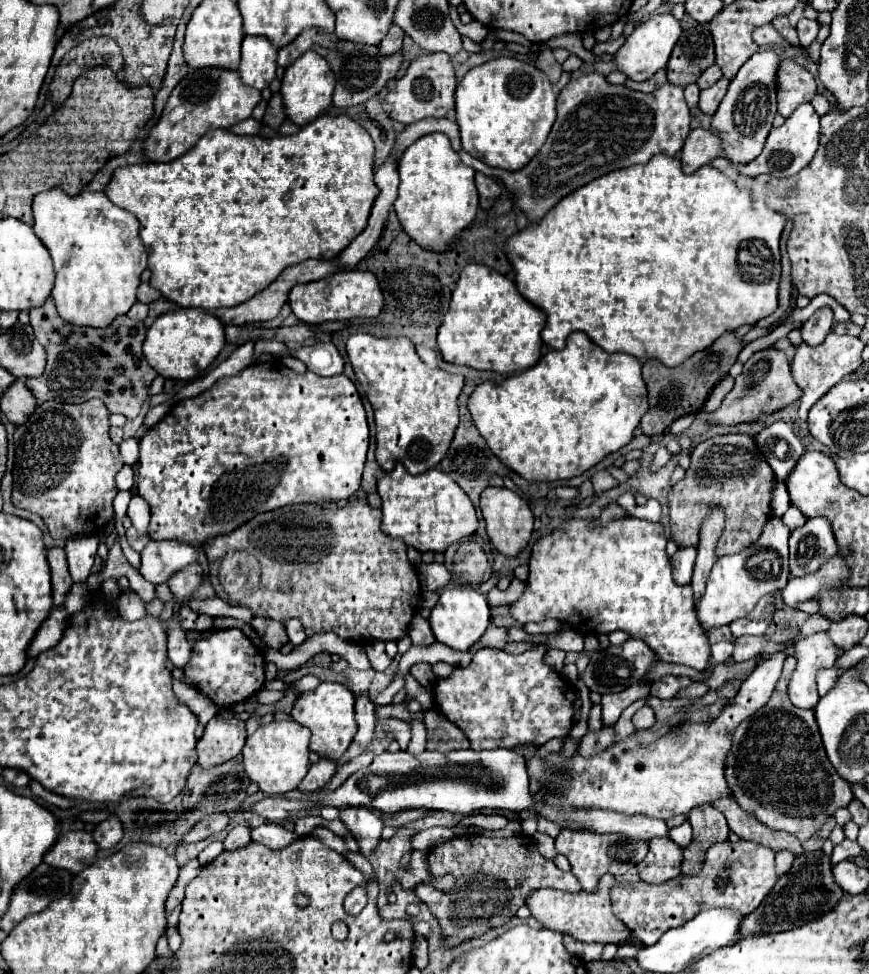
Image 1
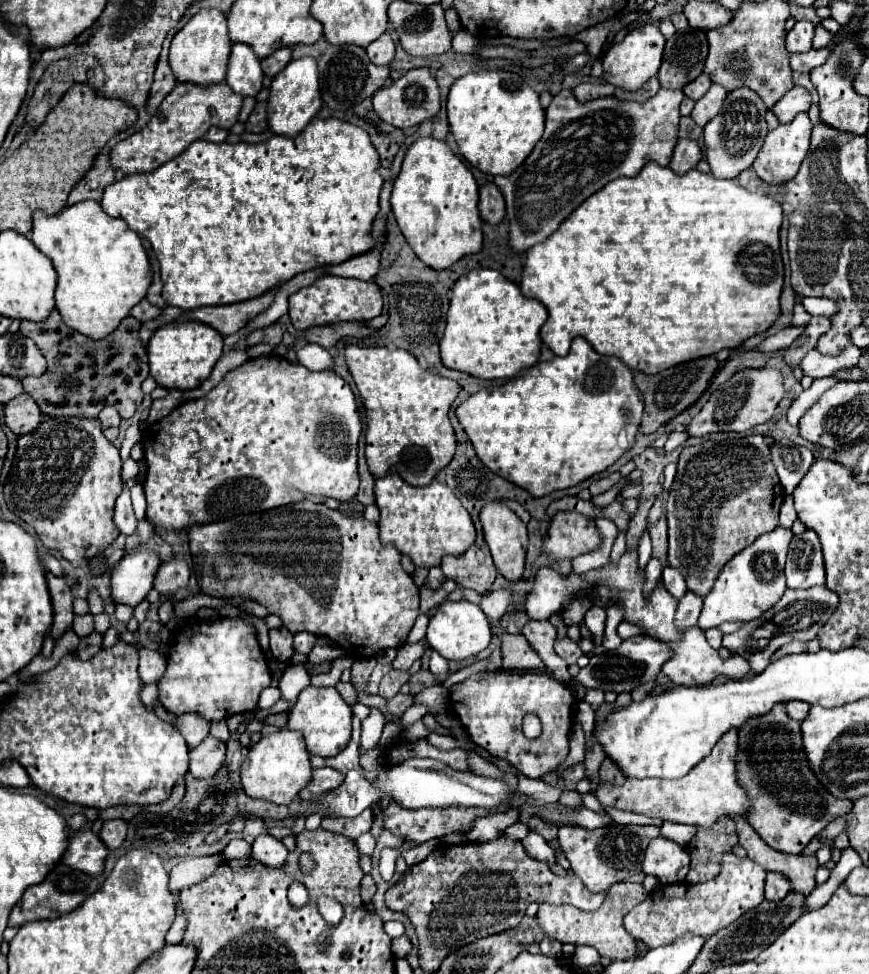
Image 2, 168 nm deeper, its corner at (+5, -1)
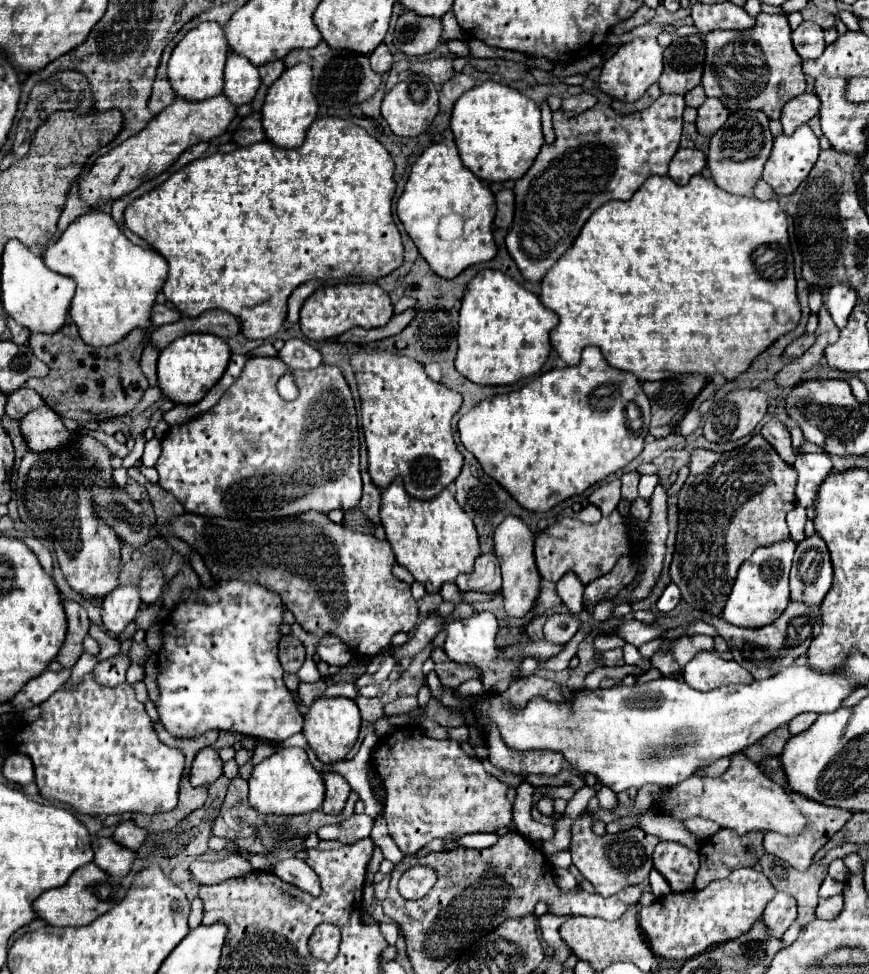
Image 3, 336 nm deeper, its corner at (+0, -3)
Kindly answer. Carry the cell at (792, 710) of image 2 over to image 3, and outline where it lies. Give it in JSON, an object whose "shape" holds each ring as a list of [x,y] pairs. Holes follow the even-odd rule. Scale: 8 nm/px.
{"shape":[[[811,712],[801,714],[801,716],[795,716],[795,718],[789,722],[789,732],[791,732],[791,736],[805,732],[815,720],[817,720],[817,714],[811,714]]]}

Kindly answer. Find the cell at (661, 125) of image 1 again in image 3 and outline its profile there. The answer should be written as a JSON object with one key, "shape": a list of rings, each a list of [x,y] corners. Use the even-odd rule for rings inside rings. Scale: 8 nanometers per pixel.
{"shape":[[[661,94],[649,108],[621,116],[605,104],[595,104],[591,110],[567,120],[561,110],[553,112],[553,128],[557,140],[553,146],[543,146],[529,172],[515,182],[515,220],[505,238],[507,250],[517,262],[525,280],[541,284],[545,272],[573,246],[589,216],[609,200],[629,200],[641,184],[657,174],[667,176],[667,166],[679,148],[685,102],[683,96]]]}

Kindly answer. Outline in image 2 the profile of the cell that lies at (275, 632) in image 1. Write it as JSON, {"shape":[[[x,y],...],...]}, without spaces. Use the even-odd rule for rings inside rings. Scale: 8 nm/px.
{"shape":[[[284,626],[270,630],[270,650],[272,650],[274,658],[278,658],[282,662],[290,660],[290,656],[294,654],[292,638],[294,638],[292,632],[288,632]]]}

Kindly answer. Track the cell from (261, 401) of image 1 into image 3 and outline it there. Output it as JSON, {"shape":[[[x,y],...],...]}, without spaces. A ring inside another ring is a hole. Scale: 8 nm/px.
{"shape":[[[249,358],[245,362],[245,368],[241,376],[231,384],[231,388],[221,396],[221,400],[203,416],[193,418],[185,424],[171,426],[163,440],[161,440],[163,452],[155,464],[159,472],[159,484],[175,494],[175,498],[183,504],[187,512],[199,514],[199,516],[221,516],[221,518],[251,518],[251,520],[269,520],[269,518],[285,518],[285,516],[297,516],[301,512],[317,510],[321,514],[329,514],[331,510],[351,510],[361,500],[361,472],[359,472],[359,432],[357,432],[357,414],[355,414],[355,402],[351,396],[351,390],[339,372],[337,366],[321,364],[315,370],[289,370],[279,358]],[[291,374],[295,380],[295,386],[299,386],[299,396],[295,400],[283,400],[277,392],[277,382],[281,376]]]}

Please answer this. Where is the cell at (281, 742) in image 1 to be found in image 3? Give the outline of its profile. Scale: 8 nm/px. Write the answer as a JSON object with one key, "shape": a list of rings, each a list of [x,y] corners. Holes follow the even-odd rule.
{"shape":[[[283,748],[253,768],[249,778],[249,804],[261,814],[305,814],[321,808],[325,800],[323,776],[313,768],[303,748]]]}

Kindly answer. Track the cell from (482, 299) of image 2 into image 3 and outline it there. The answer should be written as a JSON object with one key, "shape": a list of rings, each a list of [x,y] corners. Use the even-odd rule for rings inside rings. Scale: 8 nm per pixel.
{"shape":[[[481,270],[467,286],[465,296],[461,300],[461,312],[459,312],[459,350],[455,358],[455,368],[459,374],[463,374],[467,380],[477,382],[481,386],[503,386],[503,384],[515,384],[527,376],[537,374],[543,364],[547,362],[547,356],[551,352],[549,332],[559,324],[559,316],[551,310],[547,310],[541,300],[525,290],[521,284],[517,284],[513,278],[499,270]]]}

